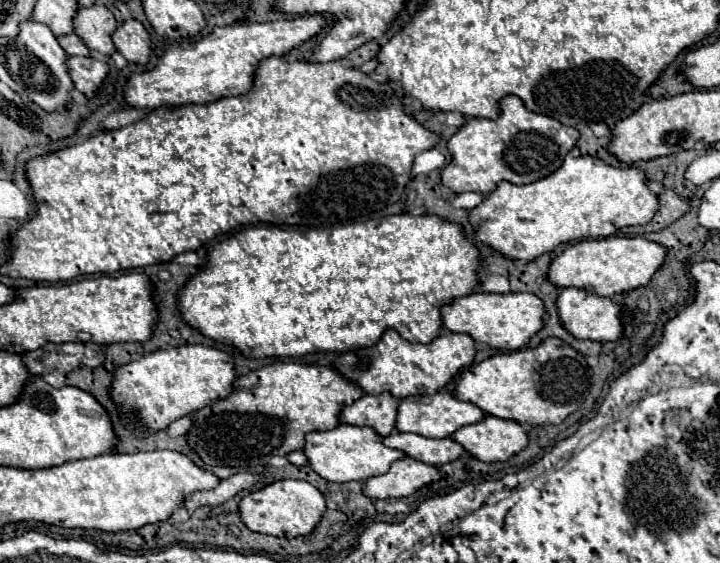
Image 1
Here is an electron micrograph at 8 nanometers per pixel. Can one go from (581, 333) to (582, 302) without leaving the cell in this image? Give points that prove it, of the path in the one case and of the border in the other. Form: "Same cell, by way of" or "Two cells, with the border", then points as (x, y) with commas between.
Same cell, by way of (575, 317)

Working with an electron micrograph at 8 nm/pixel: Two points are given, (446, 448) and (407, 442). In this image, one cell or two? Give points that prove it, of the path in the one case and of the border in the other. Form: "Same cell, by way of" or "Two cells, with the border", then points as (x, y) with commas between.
Same cell, by way of (427, 447)

